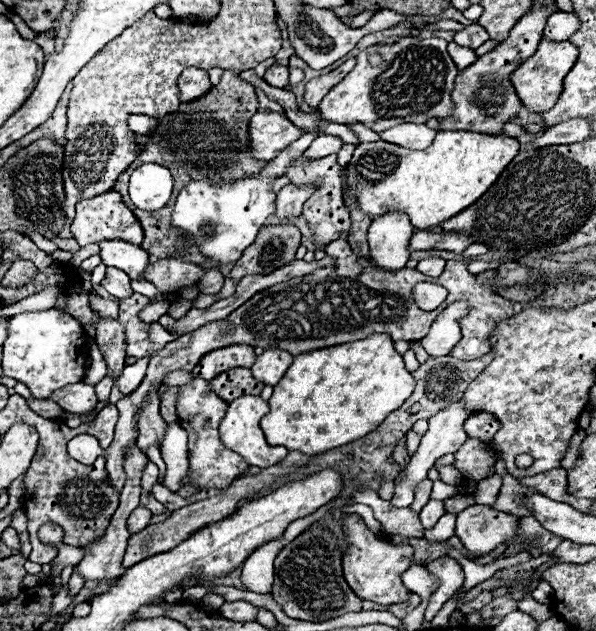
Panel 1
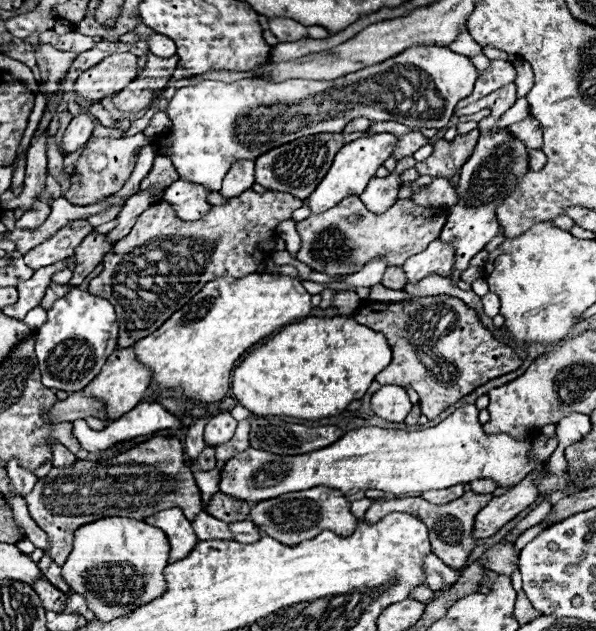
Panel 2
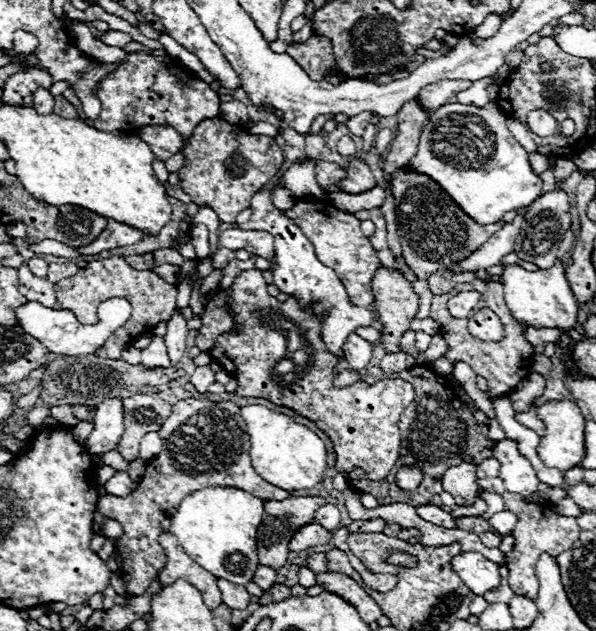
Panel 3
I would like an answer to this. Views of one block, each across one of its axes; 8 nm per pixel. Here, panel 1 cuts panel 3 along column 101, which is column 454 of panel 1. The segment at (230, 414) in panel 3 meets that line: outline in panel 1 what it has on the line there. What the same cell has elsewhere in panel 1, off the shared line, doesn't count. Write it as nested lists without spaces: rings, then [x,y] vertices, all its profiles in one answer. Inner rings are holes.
[[[456,494],[448,500],[444,500],[444,508],[446,508],[448,514],[458,514],[458,512],[462,512],[464,508],[468,508],[472,504],[476,504],[474,498],[472,496],[462,496],[462,494]]]

